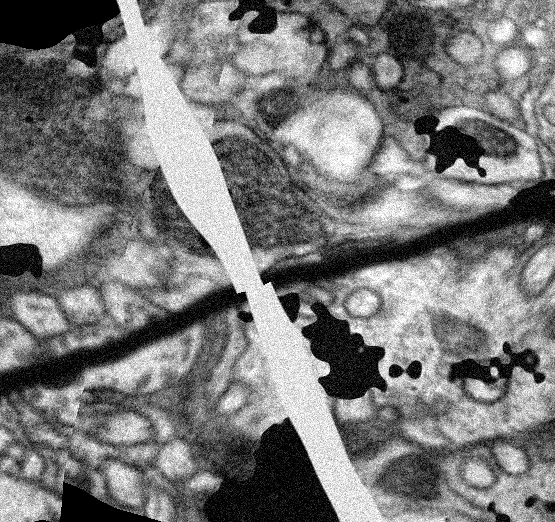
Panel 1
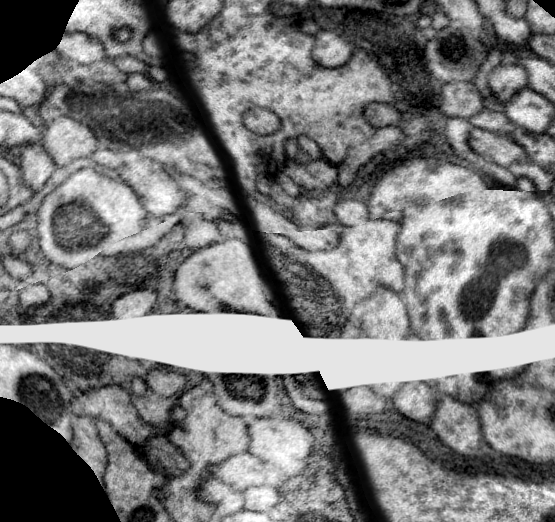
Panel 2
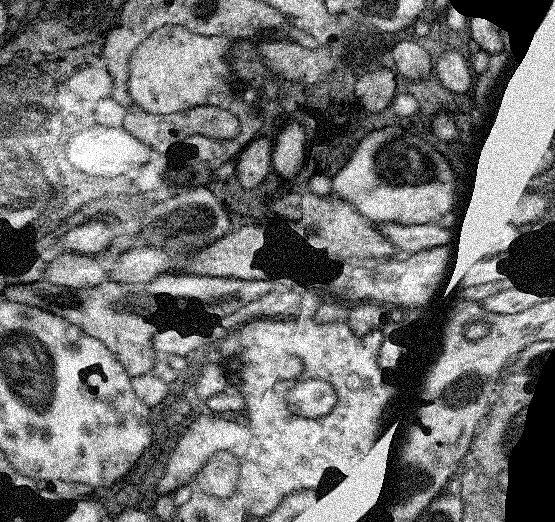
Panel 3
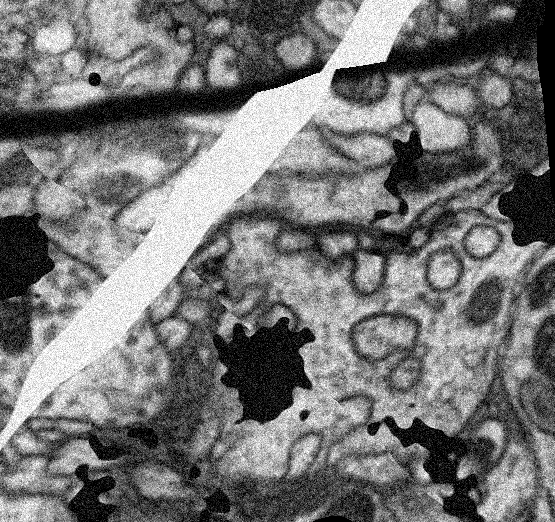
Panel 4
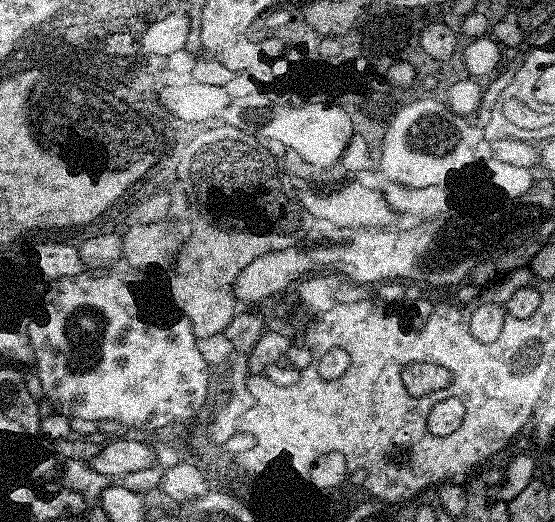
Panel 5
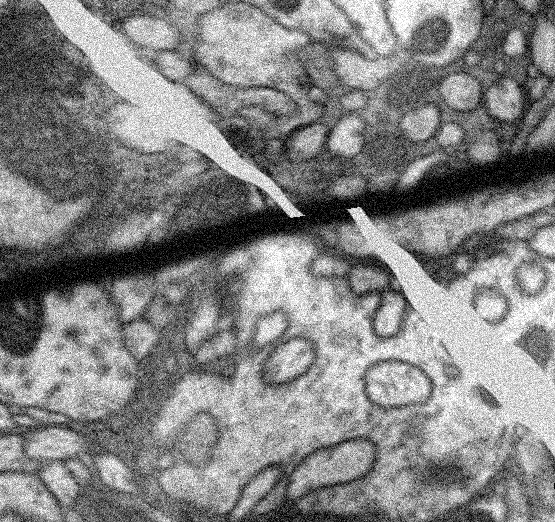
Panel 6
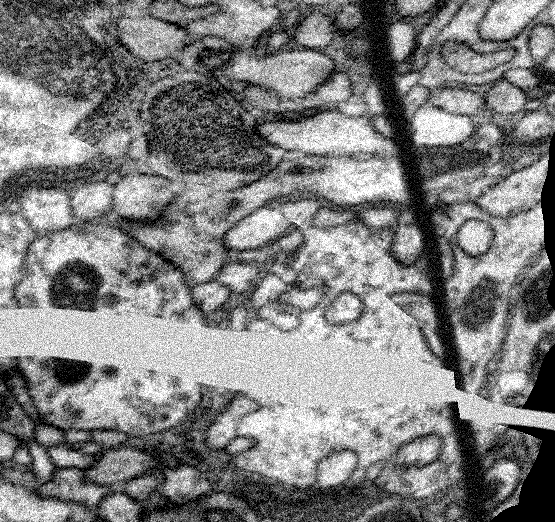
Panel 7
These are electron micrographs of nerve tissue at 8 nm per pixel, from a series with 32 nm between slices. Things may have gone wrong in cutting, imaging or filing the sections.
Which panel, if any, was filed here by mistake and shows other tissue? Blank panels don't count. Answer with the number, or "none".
none

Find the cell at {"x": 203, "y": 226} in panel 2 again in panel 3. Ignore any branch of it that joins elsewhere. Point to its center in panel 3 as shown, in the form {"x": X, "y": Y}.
{"x": 293, "y": 208}

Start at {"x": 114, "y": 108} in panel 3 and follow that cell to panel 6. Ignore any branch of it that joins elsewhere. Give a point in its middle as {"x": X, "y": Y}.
{"x": 174, "y": 67}

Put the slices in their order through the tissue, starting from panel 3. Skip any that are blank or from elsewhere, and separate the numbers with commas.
3, 6, 4, 7, 5, 1, 2

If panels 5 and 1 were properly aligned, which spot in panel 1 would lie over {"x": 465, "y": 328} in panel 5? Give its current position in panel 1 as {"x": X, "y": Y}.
{"x": 513, "y": 279}

